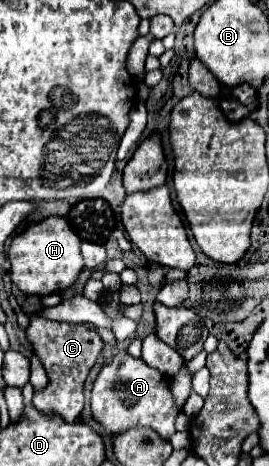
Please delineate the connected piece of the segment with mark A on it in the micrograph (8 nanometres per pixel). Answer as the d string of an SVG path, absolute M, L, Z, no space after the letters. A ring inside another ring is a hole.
M119 352L107 366L103 366L93 382L91 416L111 438L133 426L149 426L169 442L175 434L177 414L179 408L171 394L171 380L147 366L141 358L131 358L127 352Z

